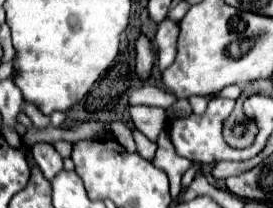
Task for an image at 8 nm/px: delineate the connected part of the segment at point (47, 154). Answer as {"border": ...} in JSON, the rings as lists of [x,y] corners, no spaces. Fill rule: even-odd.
{"border":[[[35,143],[31,147],[31,153],[33,153],[33,159],[37,161],[37,165],[43,171],[47,181],[53,181],[53,175],[63,169],[63,157],[53,149],[53,145]]]}

